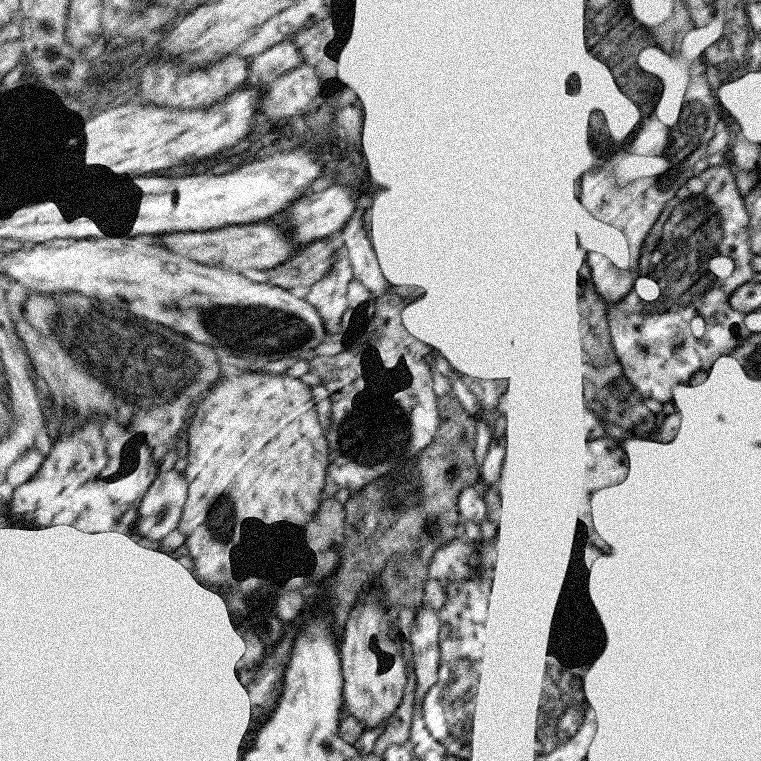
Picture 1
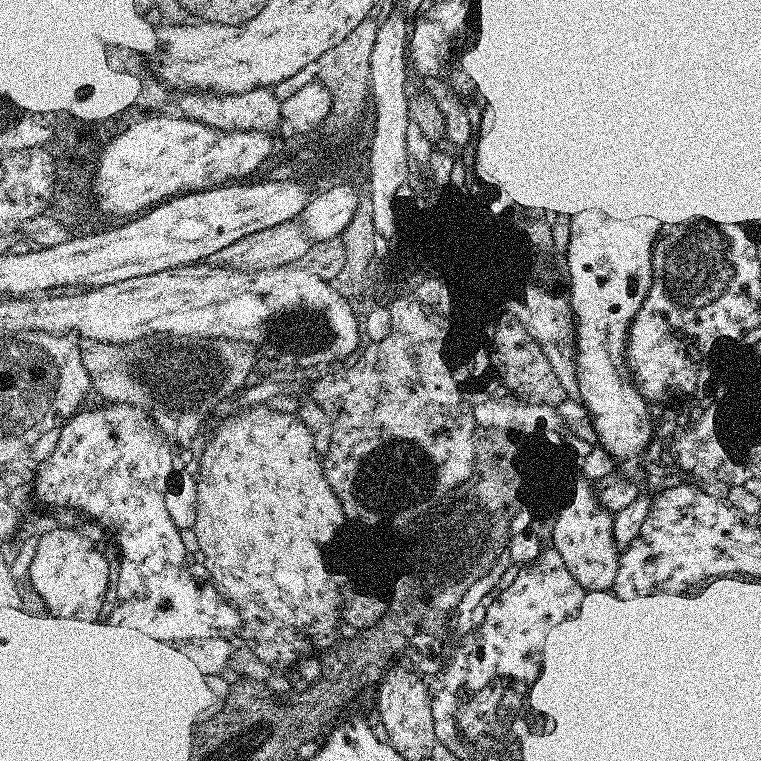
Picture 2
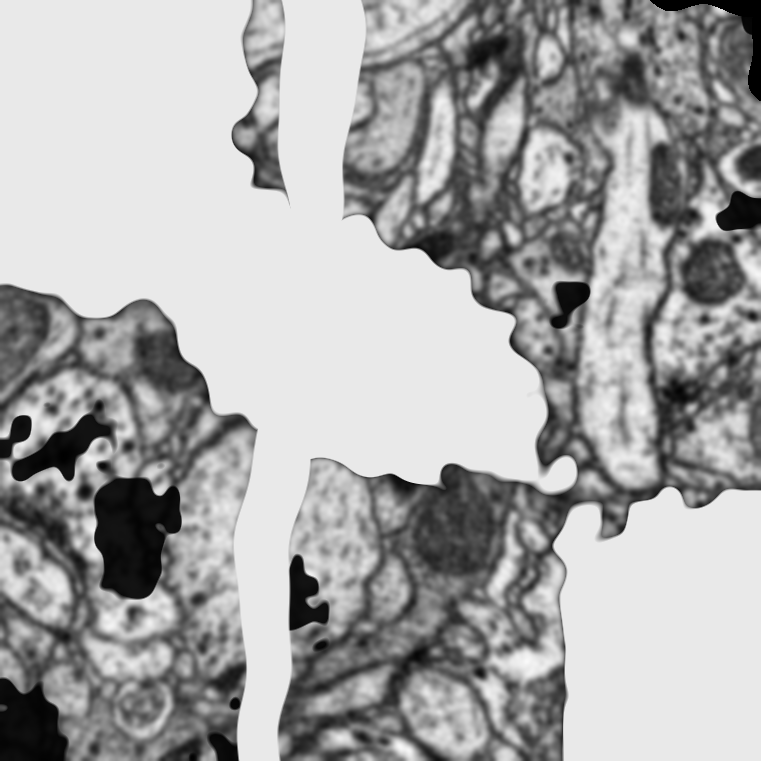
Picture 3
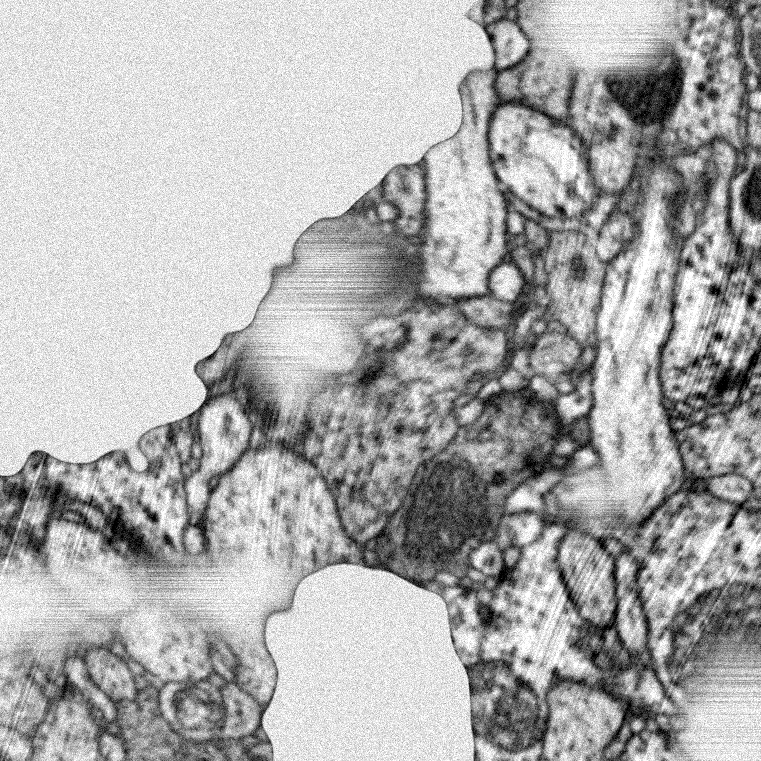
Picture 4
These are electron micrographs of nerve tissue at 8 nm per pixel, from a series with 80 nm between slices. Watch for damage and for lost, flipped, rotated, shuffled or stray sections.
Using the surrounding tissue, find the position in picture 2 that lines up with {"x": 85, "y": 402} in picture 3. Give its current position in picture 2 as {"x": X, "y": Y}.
{"x": 123, "y": 423}

